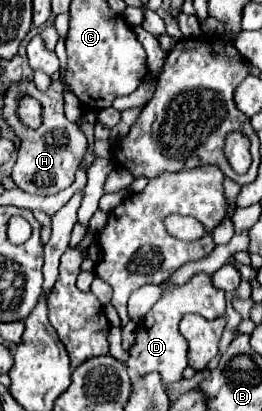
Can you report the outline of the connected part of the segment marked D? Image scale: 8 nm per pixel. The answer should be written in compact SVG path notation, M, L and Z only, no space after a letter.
M204 272L192 276L184 286L168 288L164 296L146 314L142 326L138 326L136 344L130 348L128 368L136 370L142 376L150 372L158 372L164 384L182 380L182 370L188 366L188 360L186 360L188 344L178 332L178 322L186 314L200 314L206 320L214 320L218 316L224 316L224 306L226 306L226 292L222 292L220 288L214 288L210 276Z

